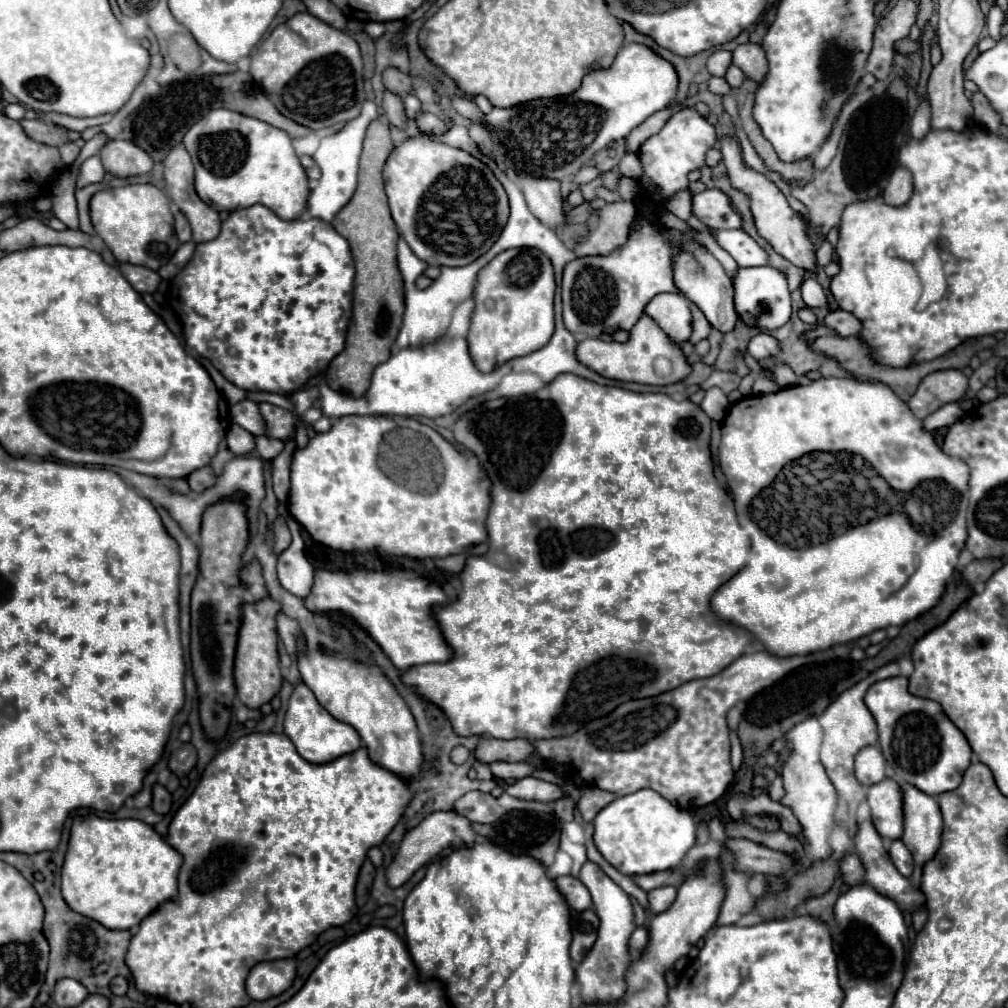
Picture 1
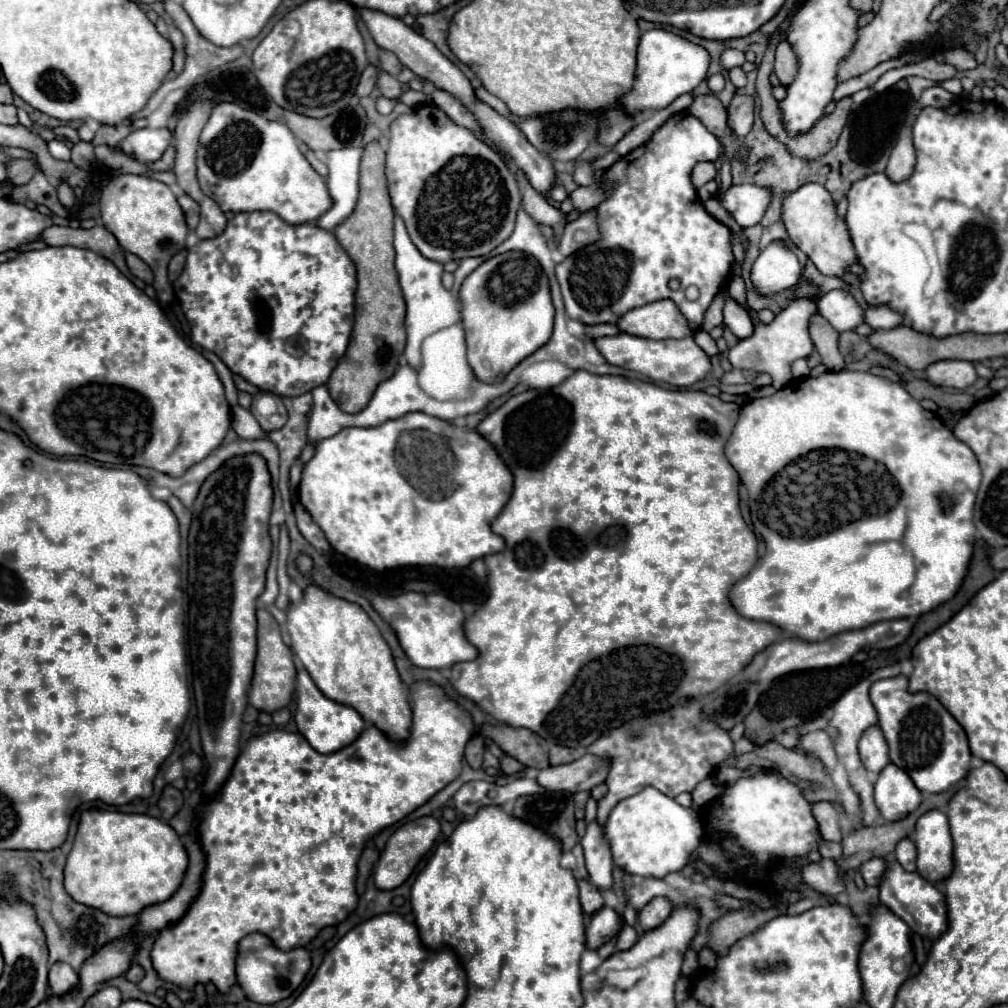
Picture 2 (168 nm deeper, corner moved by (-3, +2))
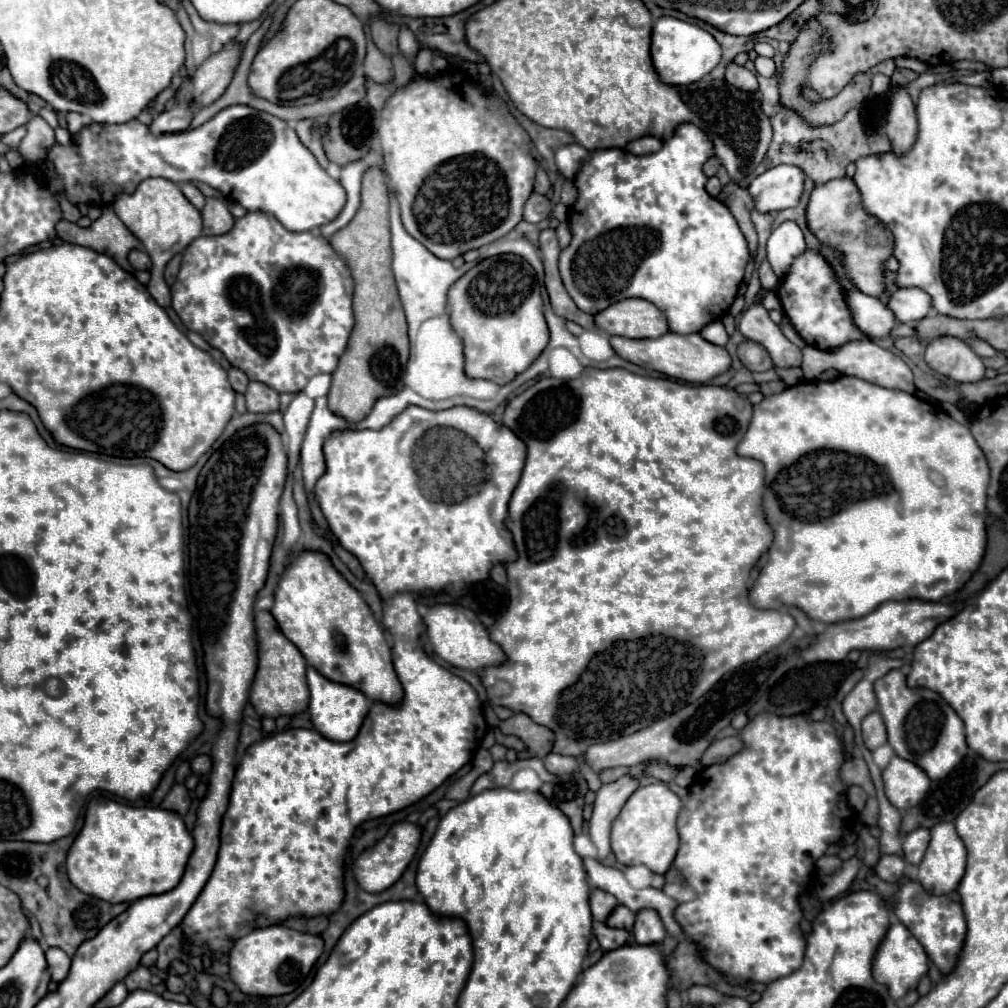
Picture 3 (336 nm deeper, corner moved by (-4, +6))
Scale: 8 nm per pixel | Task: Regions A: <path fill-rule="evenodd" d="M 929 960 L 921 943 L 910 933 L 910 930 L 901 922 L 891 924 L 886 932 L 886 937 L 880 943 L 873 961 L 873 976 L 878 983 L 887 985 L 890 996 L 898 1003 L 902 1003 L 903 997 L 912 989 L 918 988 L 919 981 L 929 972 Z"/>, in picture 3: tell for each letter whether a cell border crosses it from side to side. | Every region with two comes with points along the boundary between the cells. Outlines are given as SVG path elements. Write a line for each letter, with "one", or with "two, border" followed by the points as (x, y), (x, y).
A: one

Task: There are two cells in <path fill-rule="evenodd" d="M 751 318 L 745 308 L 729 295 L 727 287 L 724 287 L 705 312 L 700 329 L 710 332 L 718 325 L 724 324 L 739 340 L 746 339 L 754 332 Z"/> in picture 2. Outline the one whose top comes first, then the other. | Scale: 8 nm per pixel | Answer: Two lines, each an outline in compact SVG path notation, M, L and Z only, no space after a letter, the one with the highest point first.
M727 287L722 288L718 293L722 297L723 304L723 324L739 340L751 337L754 332L754 322L749 313L731 295Z
M716 296L716 299L711 302L700 325L702 331L710 332L715 327L718 327L718 325L723 324L723 304L724 301L722 300L722 297L718 296Z

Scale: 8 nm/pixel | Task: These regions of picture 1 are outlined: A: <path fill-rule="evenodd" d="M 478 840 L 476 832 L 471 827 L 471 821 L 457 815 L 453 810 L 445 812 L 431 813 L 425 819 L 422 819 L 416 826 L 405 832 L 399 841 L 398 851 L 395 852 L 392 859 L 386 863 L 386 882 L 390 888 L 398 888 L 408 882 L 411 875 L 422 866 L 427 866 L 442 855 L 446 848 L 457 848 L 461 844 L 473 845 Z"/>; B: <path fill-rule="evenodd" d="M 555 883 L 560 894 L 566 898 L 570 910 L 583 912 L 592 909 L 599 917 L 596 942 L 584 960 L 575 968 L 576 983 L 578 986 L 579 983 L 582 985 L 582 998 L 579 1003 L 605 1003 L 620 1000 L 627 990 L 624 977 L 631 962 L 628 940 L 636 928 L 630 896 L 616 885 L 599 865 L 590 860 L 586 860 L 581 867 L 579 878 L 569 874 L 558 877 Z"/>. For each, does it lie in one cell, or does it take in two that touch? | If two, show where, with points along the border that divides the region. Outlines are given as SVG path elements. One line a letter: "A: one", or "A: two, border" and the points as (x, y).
A: one
B: two, border (579, 878), (591, 896), (592, 908)

